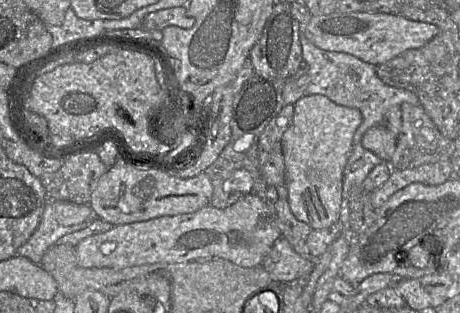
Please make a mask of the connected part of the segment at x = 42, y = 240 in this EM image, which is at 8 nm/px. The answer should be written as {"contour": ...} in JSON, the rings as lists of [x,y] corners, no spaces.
{"contour":[[[49,200],[45,204],[41,221],[30,238],[18,248],[16,256],[23,256],[39,265],[46,251],[54,246],[57,241],[66,234],[70,234],[86,228],[92,220],[73,226],[61,226],[54,217],[53,202]]]}

